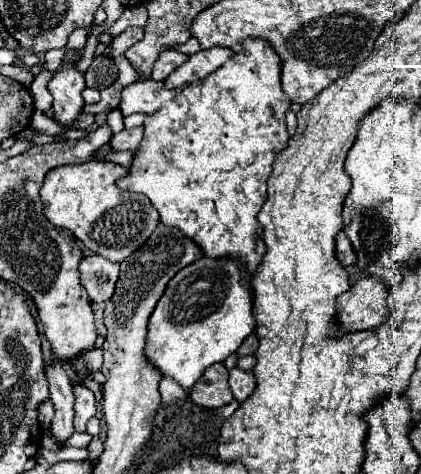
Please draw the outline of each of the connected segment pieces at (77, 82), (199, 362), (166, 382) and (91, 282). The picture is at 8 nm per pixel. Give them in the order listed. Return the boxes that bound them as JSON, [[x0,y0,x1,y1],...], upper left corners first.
[[48,63,84,129],[144,257,254,389],[160,379,188,403],[80,255,120,303]]

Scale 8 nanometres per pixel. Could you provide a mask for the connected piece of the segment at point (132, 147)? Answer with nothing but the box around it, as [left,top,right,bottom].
[110,127,144,151]

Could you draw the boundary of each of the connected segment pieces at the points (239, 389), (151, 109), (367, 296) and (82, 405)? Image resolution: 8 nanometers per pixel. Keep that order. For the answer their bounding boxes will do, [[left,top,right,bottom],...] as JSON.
[[230,367,256,403],[120,79,170,115],[336,277,390,333],[74,385,96,433]]

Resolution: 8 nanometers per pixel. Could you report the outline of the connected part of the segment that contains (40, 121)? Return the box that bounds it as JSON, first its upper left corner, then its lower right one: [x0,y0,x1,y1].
[30,111,56,135]

